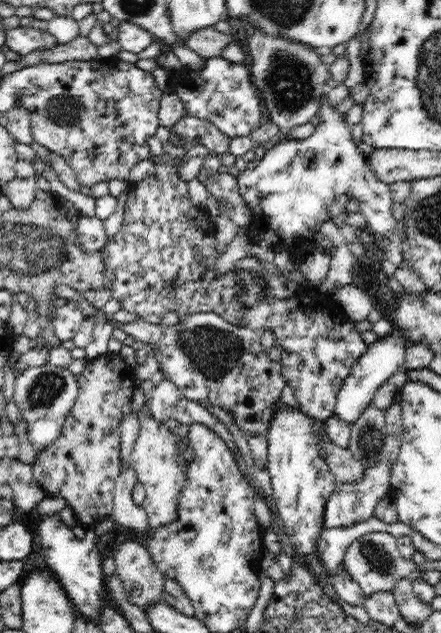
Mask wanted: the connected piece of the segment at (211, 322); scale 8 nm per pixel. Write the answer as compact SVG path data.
M192 313L186 321L180 321L164 331L160 339L160 354L163 367L170 381L173 381L188 401L200 405L220 407L230 417L238 431L244 435L250 447L252 465L256 469L266 469L267 466L267 429L273 407L280 398L282 387L286 383L282 373L282 362L272 361L269 350L262 346L261 338L250 328L238 328L215 313Z

